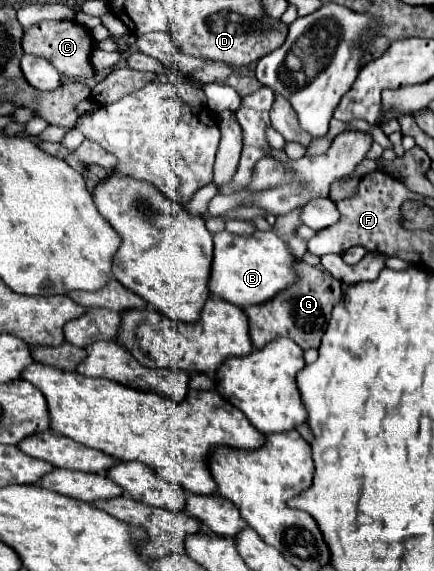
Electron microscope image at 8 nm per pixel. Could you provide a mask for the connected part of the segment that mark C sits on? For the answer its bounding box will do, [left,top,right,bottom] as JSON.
[23,20,95,80]

